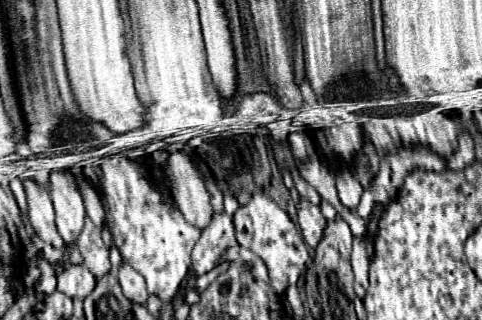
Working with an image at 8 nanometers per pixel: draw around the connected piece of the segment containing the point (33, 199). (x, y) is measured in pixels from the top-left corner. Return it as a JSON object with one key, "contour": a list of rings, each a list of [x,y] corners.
{"contour":[[[30,179],[24,181],[24,189],[28,197],[28,217],[36,235],[42,241],[60,249],[64,243],[54,225],[54,207],[52,207],[52,199],[48,191]]]}

